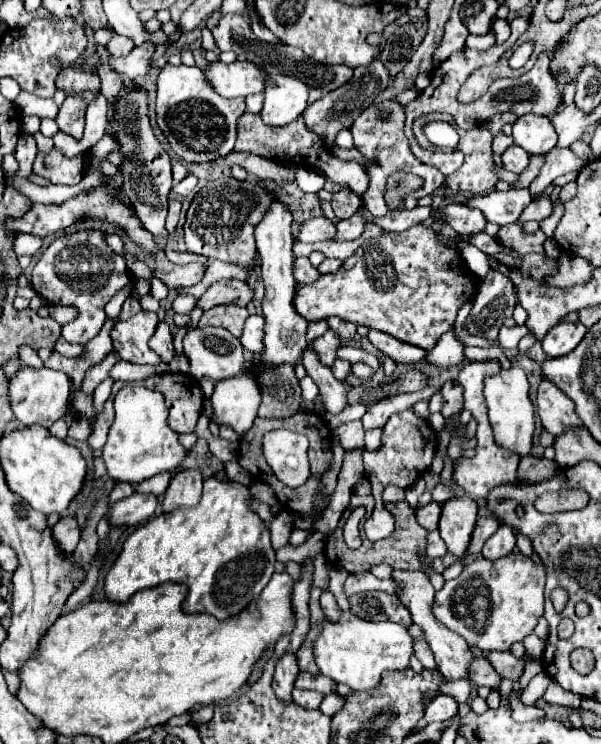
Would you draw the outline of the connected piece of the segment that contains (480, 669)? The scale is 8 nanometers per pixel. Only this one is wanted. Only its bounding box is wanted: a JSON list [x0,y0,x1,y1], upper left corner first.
[470,656,502,686]

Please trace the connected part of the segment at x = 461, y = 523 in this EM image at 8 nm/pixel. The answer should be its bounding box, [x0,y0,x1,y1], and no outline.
[438,496,478,558]

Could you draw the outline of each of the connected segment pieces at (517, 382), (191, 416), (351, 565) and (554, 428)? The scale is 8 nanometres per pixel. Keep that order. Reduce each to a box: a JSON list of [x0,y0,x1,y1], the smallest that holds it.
[[484,366,534,456],[136,372,204,434],[326,500,426,574],[536,378,582,436]]

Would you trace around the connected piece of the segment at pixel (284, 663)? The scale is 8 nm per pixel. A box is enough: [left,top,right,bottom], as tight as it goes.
[272,652,298,700]

